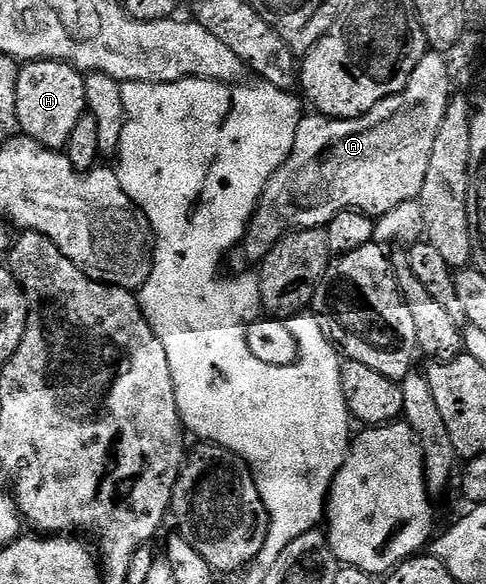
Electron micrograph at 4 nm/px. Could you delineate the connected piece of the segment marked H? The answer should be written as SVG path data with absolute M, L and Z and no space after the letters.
M27 61L18 70L16 115L18 128L45 149L65 150L76 123L87 116L86 79L63 61Z

